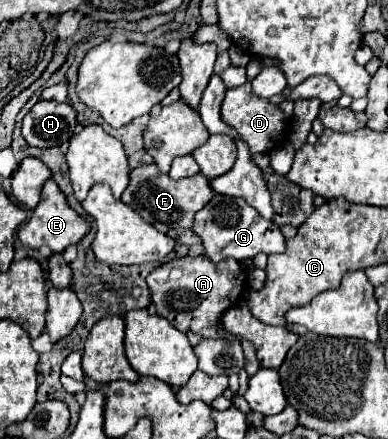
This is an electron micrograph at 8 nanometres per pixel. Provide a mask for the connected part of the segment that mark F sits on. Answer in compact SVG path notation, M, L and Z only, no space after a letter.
M155 164L139 166L129 174L129 186L121 196L129 208L133 208L145 222L153 224L159 232L169 232L175 228L191 228L193 216L199 208L203 208L213 196L209 180L203 174L195 174L189 178L173 180L167 174L161 174Z

